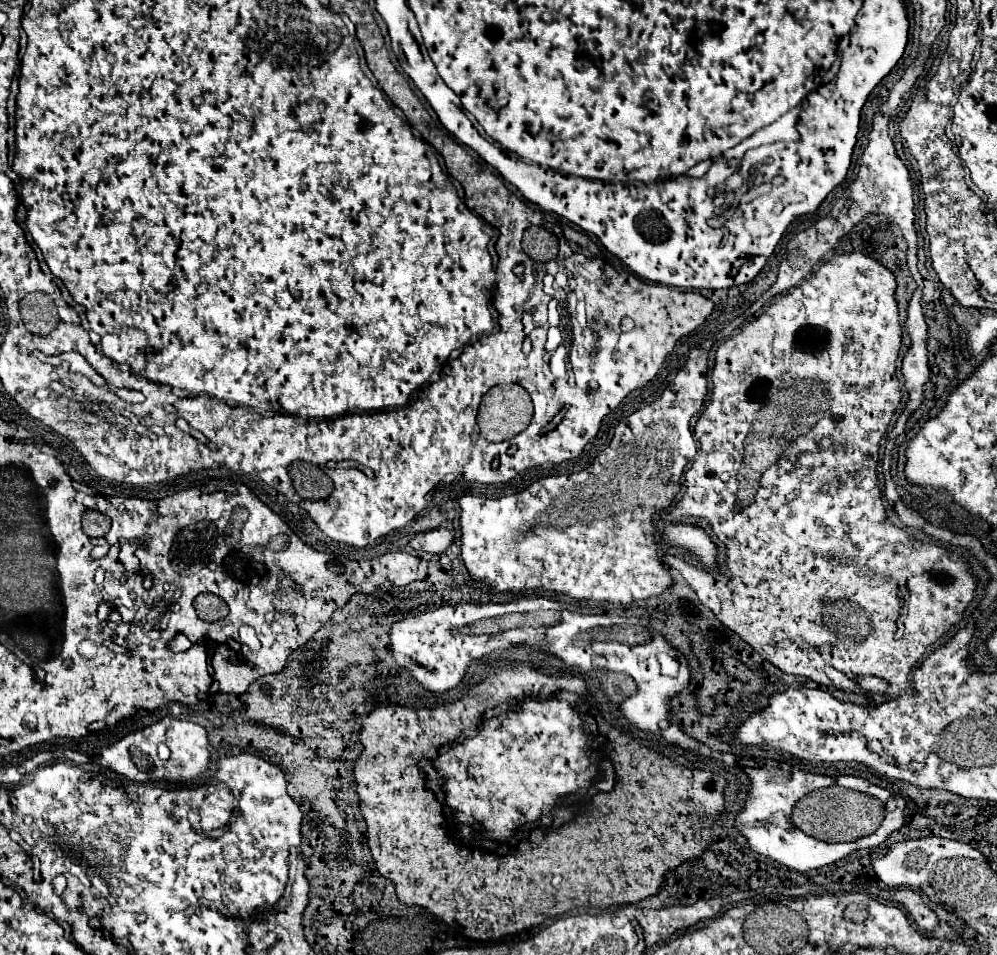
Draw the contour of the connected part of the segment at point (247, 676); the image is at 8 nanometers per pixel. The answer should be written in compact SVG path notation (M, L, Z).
M214 647L212 653L214 677L218 679L221 692L242 695L260 677L260 674L255 668L230 661L232 655L234 655L232 647Z

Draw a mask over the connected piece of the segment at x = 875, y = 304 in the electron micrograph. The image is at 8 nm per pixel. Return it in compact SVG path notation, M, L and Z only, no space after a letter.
M858 251L834 255L830 261L820 265L820 269L810 279L802 281L790 293L778 297L758 319L744 325L744 329L738 335L724 341L716 351L716 363L712 369L712 385L714 385L712 399L702 411L696 425L692 427L692 433L696 435L700 447L690 469L684 473L686 493L676 503L674 509L662 513L662 519L668 523L680 523L686 517L706 519L714 535L726 545L724 567L728 573L724 575L712 575L706 569L692 565L684 557L664 555L664 561L670 567L680 571L680 575L698 595L700 603L706 605L724 627L738 633L748 645L752 645L764 659L768 659L780 671L812 679L822 687L832 687L832 681L826 679L824 659L820 655L820 647L828 643L832 653L830 665L836 671L842 671L856 683L866 675L880 677L890 687L888 695L898 695L906 691L908 679L916 669L918 661L924 657L924 653L928 653L928 649L940 637L944 637L944 633L948 633L962 621L966 607L976 597L976 585L978 585L976 577L970 573L968 567L948 559L948 549L942 549L936 543L924 543L916 537L910 537L902 527L896 527L886 517L886 505L882 499L876 465L878 465L880 441L888 431L894 411L902 401L902 391L896 379L896 359L902 347L902 325L900 325L900 313L898 313L898 303L894 299L894 291L896 291L896 279L892 271L884 267L880 261Z

